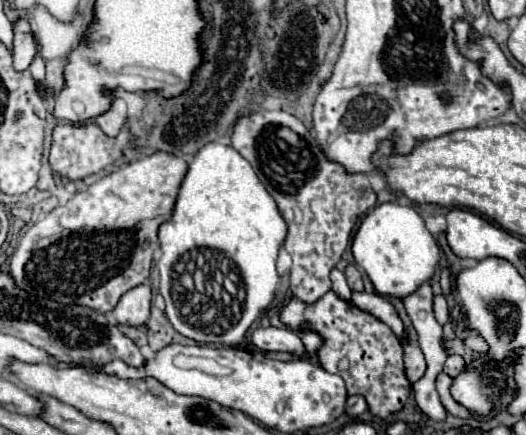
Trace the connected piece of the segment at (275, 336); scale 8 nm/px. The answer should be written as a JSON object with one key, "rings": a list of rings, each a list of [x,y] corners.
{"rings":[[[256,328],[252,334],[252,344],[260,350],[280,350],[298,358],[306,358],[302,340],[290,328]]]}

